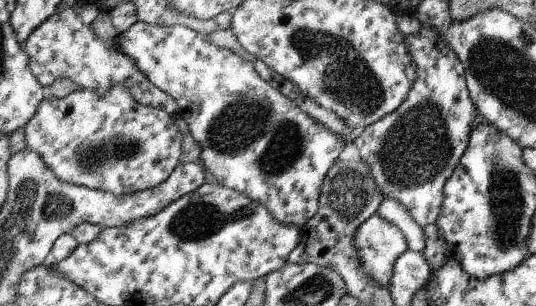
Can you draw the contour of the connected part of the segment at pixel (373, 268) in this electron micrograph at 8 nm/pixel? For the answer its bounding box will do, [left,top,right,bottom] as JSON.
[354,213,409,290]

